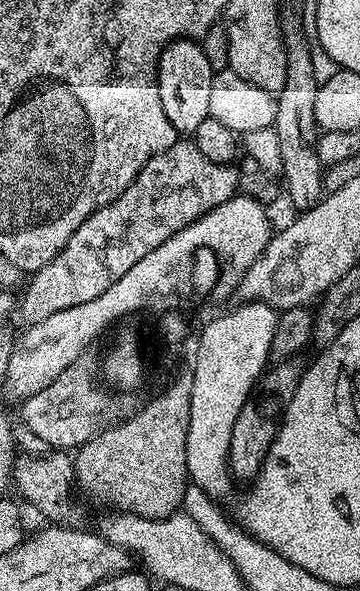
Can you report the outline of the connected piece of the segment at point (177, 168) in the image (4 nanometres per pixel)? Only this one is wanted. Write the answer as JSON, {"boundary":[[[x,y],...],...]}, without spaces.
{"boundary":[[[177,140],[166,152],[158,152],[136,174],[136,179],[119,194],[113,202],[99,206],[78,230],[50,264],[46,264],[31,275],[32,278],[23,287],[24,303],[20,310],[24,313],[25,323],[31,324],[46,320],[46,316],[54,316],[54,312],[62,312],[62,308],[70,308],[74,304],[86,304],[86,300],[94,300],[94,296],[102,295],[116,280],[121,279],[138,260],[153,252],[164,241],[170,239],[180,229],[188,229],[193,222],[211,214],[223,202],[232,202],[240,189],[240,175],[235,165],[223,166],[198,152],[195,141]]]}

